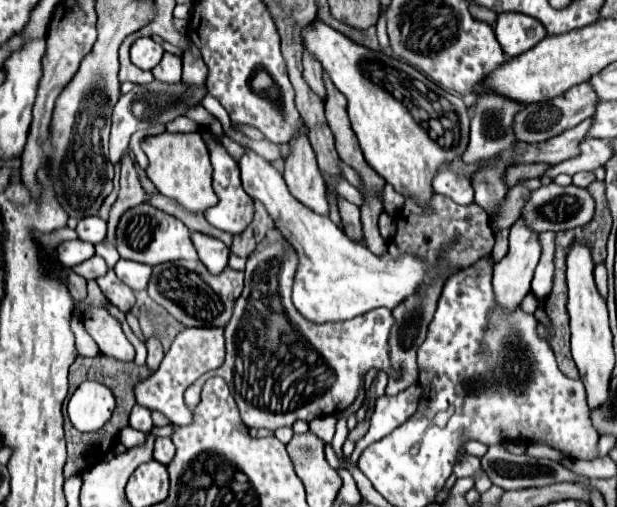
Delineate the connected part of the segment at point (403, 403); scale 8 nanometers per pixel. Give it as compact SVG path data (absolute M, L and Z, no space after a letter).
M413 384L411 388L399 392L397 396L383 396L383 398L377 398L375 400L375 412L371 416L371 426L369 426L369 432L365 434L365 438L361 438L357 444L355 444L355 452L351 458L345 458L347 464L353 464L357 462L359 454L371 444L371 442L377 442L381 440L383 436L387 436L393 428L401 426L403 422L407 421L407 418L417 410L417 400L421 398L421 388L417 384Z

